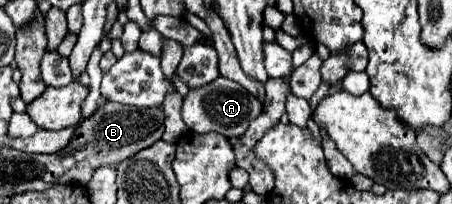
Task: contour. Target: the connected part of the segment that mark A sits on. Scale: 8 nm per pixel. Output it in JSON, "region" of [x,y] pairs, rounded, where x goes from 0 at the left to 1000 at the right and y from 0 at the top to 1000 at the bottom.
{"region":[[[482,373],[473,402],[460,402],[451,422],[420,431],[403,490],[403,588],[416,618],[416,637],[442,647],[442,657],[482,647],[500,676],[522,676],[540,657],[540,637],[575,559],[575,539],[580,539],[580,510],[566,471],[544,451],[518,392],[504,392],[491,373]]]}

